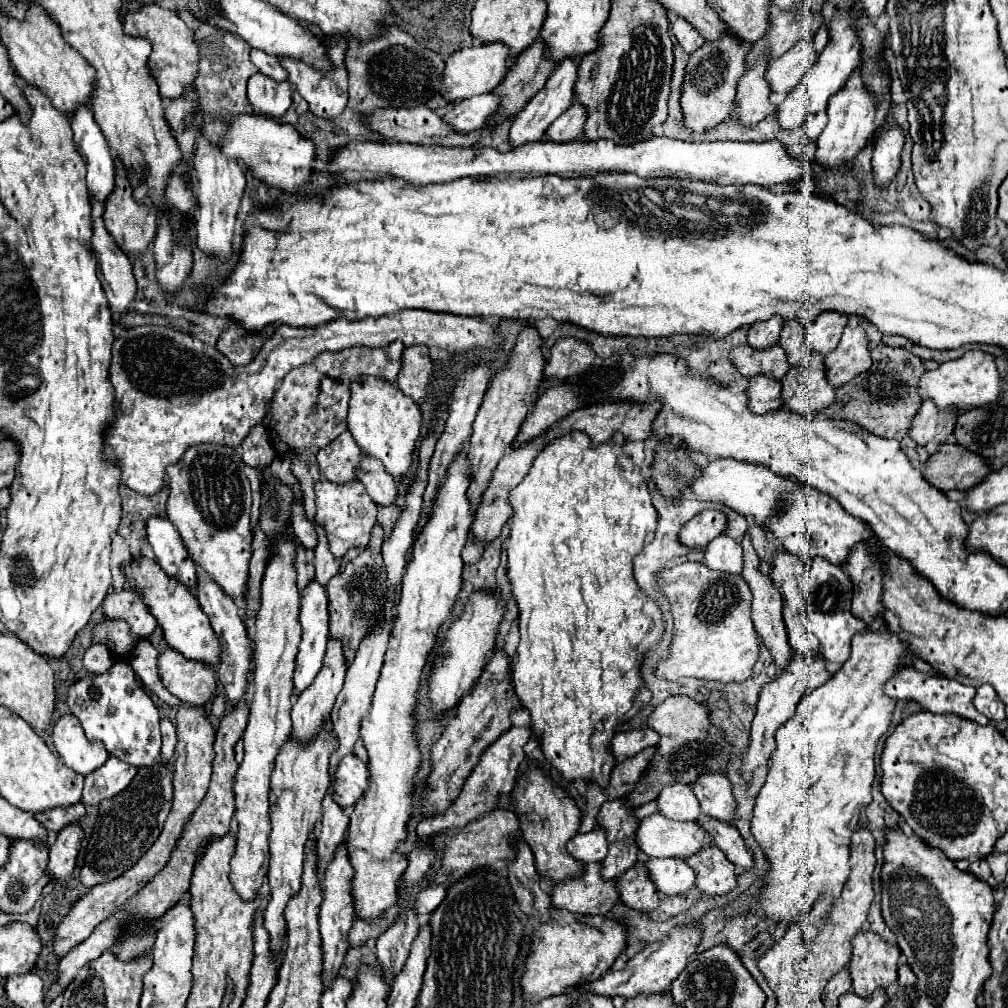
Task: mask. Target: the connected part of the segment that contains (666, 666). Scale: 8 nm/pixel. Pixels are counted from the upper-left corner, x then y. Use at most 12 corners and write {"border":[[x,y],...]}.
{"border":[[660,573],[674,641],[658,675],[744,681],[760,657],[742,575]]}

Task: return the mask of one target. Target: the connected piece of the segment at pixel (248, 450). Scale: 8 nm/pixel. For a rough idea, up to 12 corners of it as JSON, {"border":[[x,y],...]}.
{"border":[[256,425],[242,443],[246,465],[264,471],[276,453],[266,425]]}

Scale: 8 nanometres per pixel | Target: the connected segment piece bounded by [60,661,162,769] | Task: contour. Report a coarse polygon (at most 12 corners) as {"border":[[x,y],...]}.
{"border":[[116,661],[60,689],[88,739],[134,767],[160,759],[160,713]]}

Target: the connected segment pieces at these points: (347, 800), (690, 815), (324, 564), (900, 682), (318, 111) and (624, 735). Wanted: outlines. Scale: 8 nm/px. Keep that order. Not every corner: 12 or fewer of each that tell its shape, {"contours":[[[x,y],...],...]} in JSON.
{"contours":[[[346,755],[336,771],[334,801],[354,807],[368,789],[368,765]],[[676,783],[658,795],[658,811],[696,821],[702,811],[690,785]],[[318,523],[314,547],[316,581],[326,585],[340,571]],[[902,669],[884,687],[932,713],[956,713],[988,725],[976,711],[974,687]],[[326,39],[336,65],[324,73],[296,59],[280,59],[288,81],[320,119],[348,105],[346,39]],[[650,727],[622,731],[612,739],[618,761],[654,745]]]}

